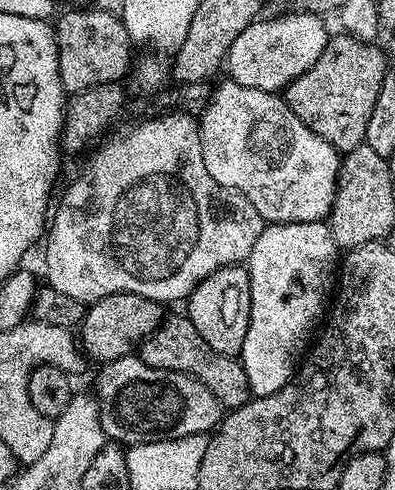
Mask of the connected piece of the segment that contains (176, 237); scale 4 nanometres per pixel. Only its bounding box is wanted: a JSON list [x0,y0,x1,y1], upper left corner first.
[44,112,264,304]

